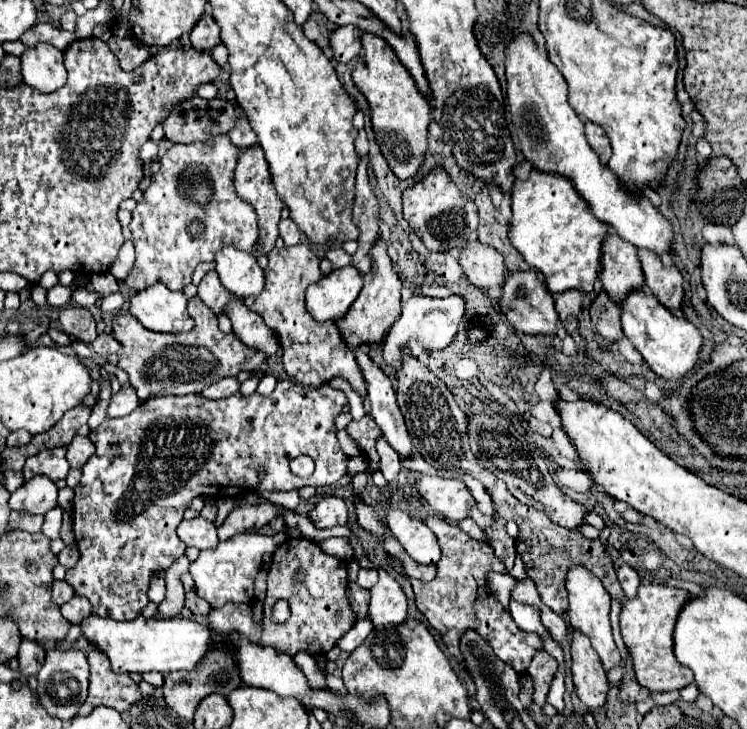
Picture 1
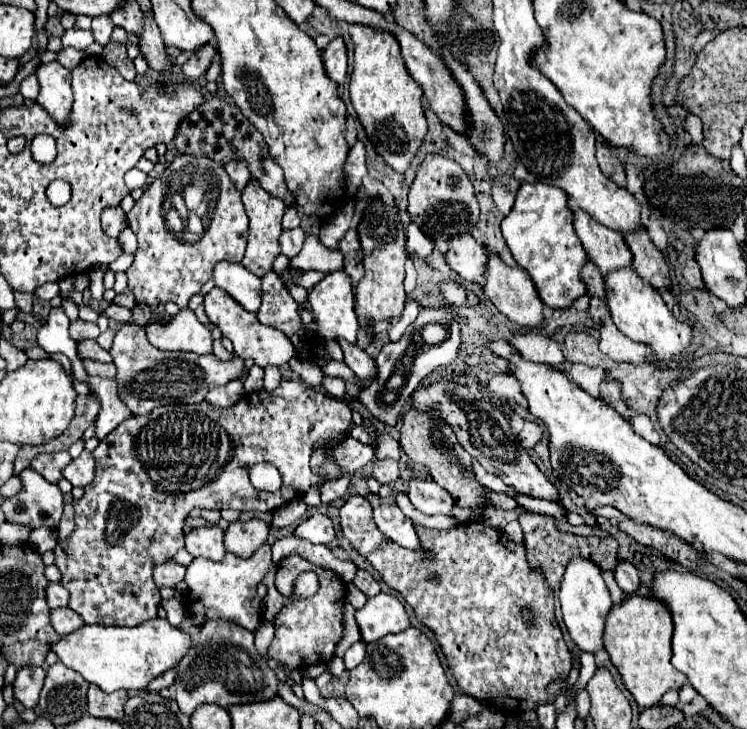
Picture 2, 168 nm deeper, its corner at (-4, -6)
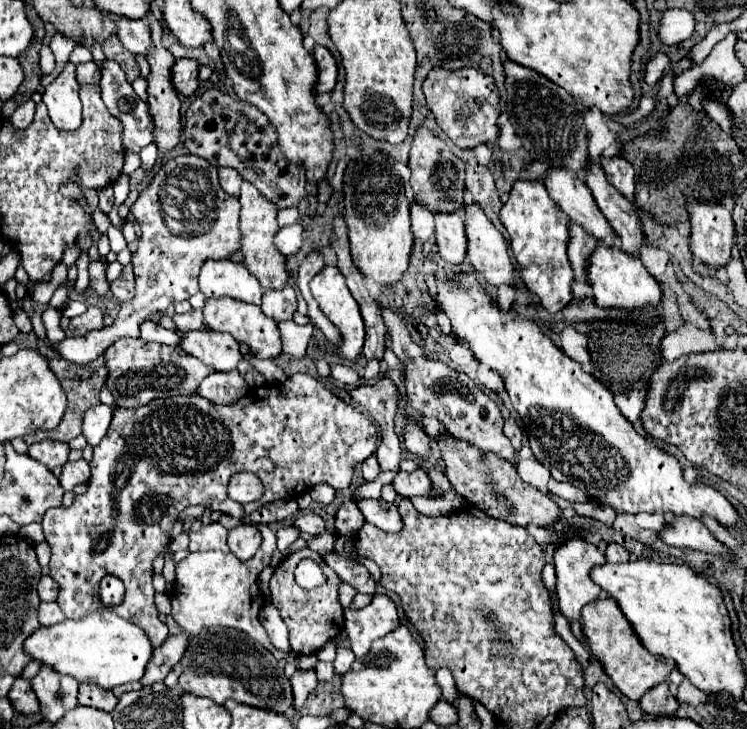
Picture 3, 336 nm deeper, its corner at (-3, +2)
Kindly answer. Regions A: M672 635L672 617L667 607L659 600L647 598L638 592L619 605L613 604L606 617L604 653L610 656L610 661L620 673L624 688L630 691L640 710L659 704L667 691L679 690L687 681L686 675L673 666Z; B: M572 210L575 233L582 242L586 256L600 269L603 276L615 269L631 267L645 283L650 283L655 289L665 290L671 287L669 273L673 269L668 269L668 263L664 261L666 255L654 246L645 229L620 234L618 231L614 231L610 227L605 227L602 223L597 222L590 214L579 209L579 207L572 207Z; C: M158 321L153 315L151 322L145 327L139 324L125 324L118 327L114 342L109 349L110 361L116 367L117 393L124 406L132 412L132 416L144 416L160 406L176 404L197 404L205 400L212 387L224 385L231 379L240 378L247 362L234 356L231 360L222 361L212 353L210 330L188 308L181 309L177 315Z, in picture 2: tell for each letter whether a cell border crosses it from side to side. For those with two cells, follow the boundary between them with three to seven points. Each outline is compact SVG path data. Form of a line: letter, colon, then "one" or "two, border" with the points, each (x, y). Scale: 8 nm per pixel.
A: one
B: two, border (623, 234), (623, 240), (632, 256), (631, 266)
C: two, border (145, 327), (146, 338), (158, 348), (196, 354), (211, 353)

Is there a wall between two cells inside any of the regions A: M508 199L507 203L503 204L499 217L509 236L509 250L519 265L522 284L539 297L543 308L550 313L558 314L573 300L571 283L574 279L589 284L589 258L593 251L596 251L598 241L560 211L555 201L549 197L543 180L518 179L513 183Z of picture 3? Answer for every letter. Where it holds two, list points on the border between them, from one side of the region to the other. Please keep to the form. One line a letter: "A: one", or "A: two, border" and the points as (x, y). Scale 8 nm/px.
A: two, border (570, 221), (568, 227), (570, 238), (566, 247), (566, 254), (574, 278)

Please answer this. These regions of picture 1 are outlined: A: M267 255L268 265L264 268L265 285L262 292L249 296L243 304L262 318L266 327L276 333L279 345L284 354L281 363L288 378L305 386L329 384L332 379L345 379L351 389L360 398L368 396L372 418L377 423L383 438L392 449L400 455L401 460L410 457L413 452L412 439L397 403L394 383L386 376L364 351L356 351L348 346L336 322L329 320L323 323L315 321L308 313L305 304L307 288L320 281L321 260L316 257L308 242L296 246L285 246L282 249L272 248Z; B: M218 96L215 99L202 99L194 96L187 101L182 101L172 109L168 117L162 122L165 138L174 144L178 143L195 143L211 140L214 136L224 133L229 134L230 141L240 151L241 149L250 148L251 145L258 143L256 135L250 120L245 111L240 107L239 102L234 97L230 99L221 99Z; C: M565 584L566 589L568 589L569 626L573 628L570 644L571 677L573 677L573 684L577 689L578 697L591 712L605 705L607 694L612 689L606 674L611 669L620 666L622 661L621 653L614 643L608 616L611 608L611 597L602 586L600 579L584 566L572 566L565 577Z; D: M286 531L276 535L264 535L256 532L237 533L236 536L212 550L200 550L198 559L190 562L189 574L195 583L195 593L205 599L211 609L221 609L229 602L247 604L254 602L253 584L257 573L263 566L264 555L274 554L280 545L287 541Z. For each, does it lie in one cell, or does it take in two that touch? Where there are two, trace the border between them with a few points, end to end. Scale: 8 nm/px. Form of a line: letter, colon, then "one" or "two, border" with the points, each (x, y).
A: two, border (355, 354), (356, 363), (366, 383), (367, 394)
B: two, border (230, 99), (234, 106), (235, 119), (229, 133)
C: two, border (573, 630), (576, 629), (588, 638), (599, 661), (607, 671)
D: one

